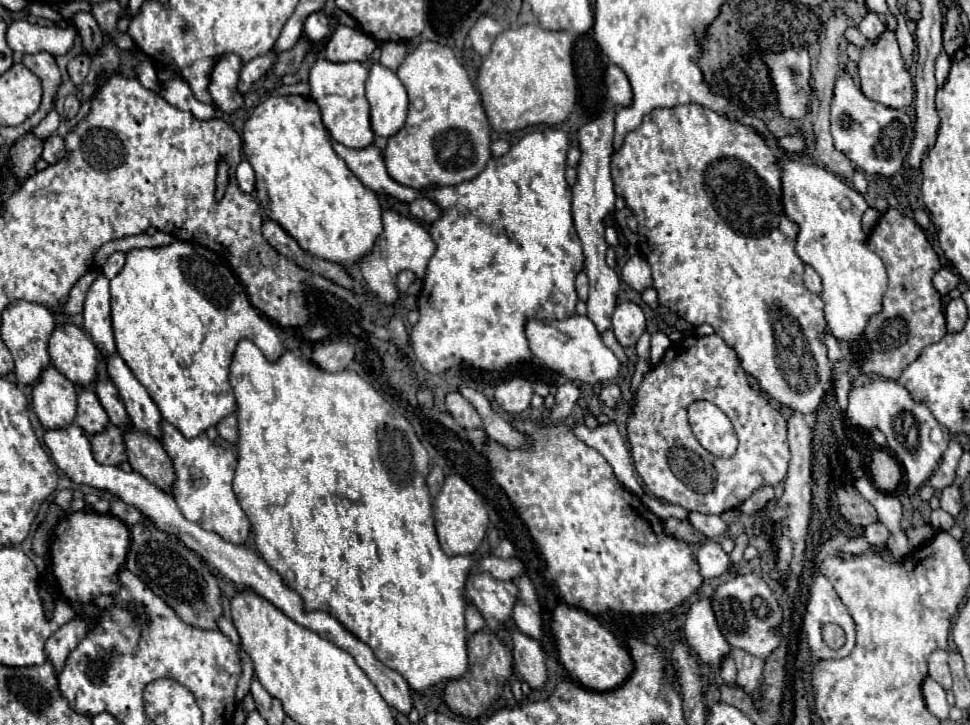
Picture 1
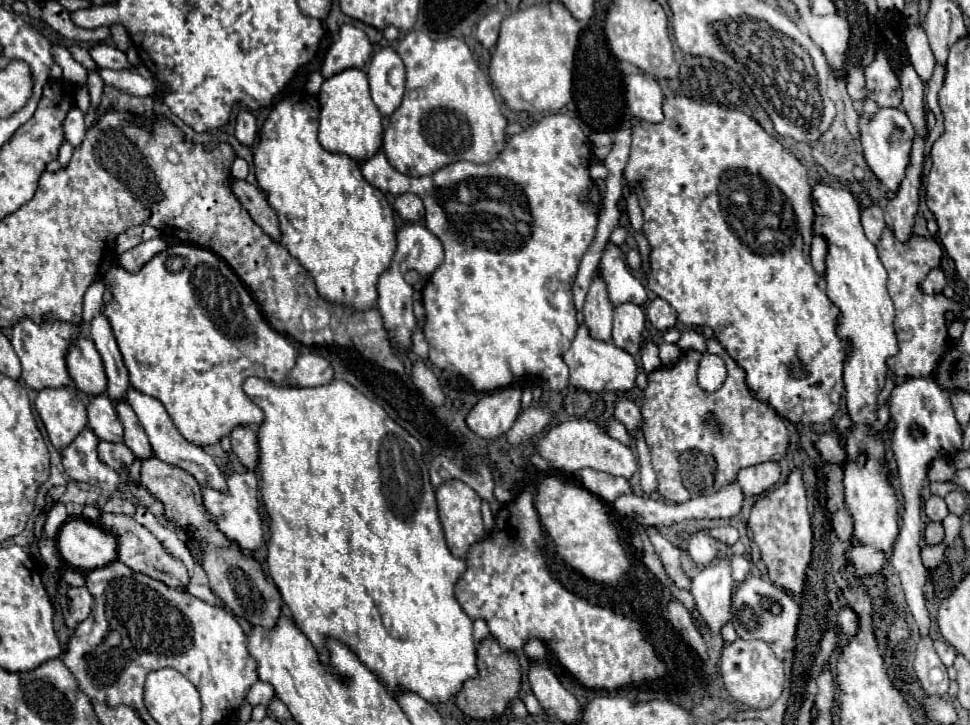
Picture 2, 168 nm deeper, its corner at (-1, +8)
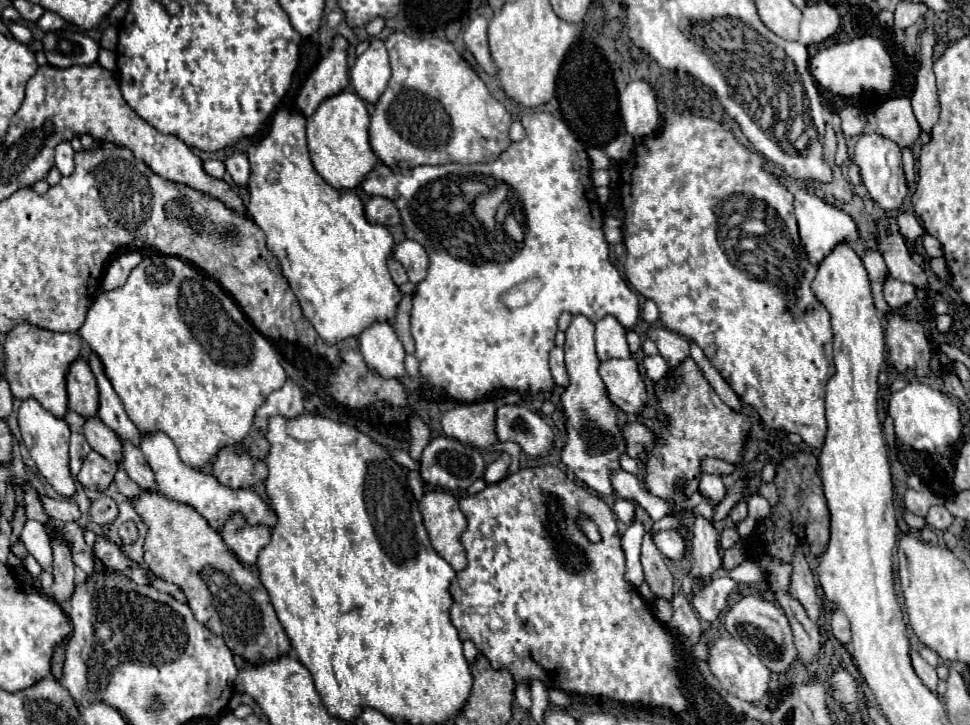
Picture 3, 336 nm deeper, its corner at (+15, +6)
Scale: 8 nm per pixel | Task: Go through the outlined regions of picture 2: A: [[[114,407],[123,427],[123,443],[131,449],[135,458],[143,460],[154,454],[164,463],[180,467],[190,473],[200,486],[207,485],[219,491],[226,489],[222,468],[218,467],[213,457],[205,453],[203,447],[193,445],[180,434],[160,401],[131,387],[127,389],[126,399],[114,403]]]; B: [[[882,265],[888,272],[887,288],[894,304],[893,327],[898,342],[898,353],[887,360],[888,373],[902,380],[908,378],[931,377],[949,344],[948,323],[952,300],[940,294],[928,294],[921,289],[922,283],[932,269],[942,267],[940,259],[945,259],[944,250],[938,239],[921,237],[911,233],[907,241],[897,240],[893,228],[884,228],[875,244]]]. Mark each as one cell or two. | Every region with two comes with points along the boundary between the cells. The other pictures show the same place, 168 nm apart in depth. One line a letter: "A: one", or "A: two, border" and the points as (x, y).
A: two, border (127, 399), (129, 406), (145, 432), (153, 453)
B: one

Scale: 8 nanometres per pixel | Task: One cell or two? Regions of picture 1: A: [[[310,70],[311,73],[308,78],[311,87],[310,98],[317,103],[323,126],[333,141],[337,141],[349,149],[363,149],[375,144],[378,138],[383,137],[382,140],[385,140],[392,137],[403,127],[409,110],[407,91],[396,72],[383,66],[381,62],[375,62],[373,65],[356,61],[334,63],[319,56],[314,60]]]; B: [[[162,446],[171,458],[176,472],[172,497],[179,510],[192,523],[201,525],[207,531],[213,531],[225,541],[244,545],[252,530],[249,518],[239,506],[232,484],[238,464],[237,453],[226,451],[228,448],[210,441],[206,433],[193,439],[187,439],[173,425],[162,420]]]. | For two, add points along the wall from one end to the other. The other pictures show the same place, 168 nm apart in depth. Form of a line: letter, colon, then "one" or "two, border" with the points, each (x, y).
A: two, border (369, 65), (365, 81), (365, 95), (369, 106), (369, 120), (372, 131), (378, 137)
B: one

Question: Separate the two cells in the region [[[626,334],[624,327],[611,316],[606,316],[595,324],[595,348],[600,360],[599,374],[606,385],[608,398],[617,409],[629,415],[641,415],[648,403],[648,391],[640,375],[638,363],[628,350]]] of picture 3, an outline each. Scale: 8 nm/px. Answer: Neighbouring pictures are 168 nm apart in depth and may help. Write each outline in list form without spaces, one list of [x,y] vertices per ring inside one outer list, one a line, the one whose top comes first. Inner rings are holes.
[[[606,316],[595,324],[595,348],[600,362],[631,356],[624,327],[614,317]]]
[[[632,356],[627,359],[610,359],[600,362],[599,374],[604,381],[604,385],[606,385],[608,398],[617,409],[629,415],[643,414],[643,409],[648,403],[648,391],[646,391],[644,379],[640,375],[638,363]]]

